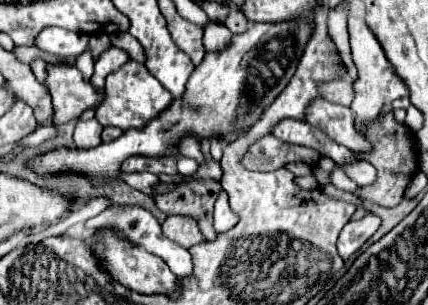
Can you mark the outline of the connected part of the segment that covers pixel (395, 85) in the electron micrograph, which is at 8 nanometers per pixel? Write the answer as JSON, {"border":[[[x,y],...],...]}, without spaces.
{"border":[[[348,19],[348,31],[350,31],[350,45],[352,45],[352,59],[358,69],[358,79],[354,81],[354,101],[352,111],[356,113],[356,125],[372,121],[384,105],[390,105],[394,99],[408,97],[408,85],[396,75],[394,67],[388,63],[384,49],[380,47],[378,39],[372,35],[370,27],[362,19]]]}

